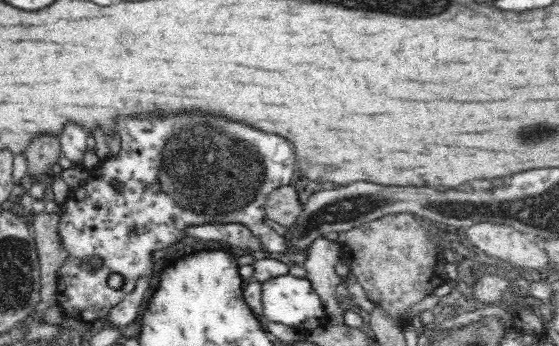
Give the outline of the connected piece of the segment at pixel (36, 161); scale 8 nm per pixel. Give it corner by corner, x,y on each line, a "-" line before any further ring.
36,137
26,151
28,182
39,181
39,177
46,175
54,164
58,164
61,155
58,137

